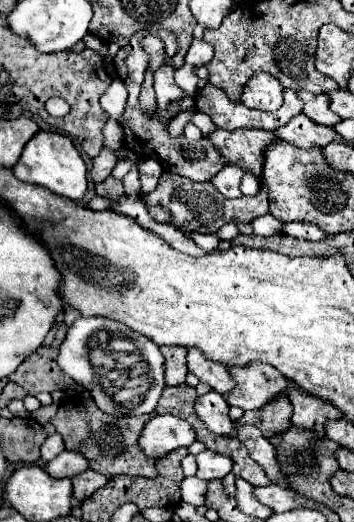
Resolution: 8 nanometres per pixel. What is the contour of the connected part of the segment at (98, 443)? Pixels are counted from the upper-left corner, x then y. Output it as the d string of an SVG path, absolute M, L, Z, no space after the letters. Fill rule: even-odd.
M87 398L87 400L81 400L77 406L69 408L69 410L61 406L57 410L55 418L51 420L51 424L63 436L67 450L79 450L79 452L85 454L91 470L95 470L103 476L127 474L127 476L155 478L157 476L155 460L147 458L139 450L139 444L137 444L139 434L141 434L145 422L149 418L151 416L125 416L125 418L109 416L109 414L101 412L91 398Z

